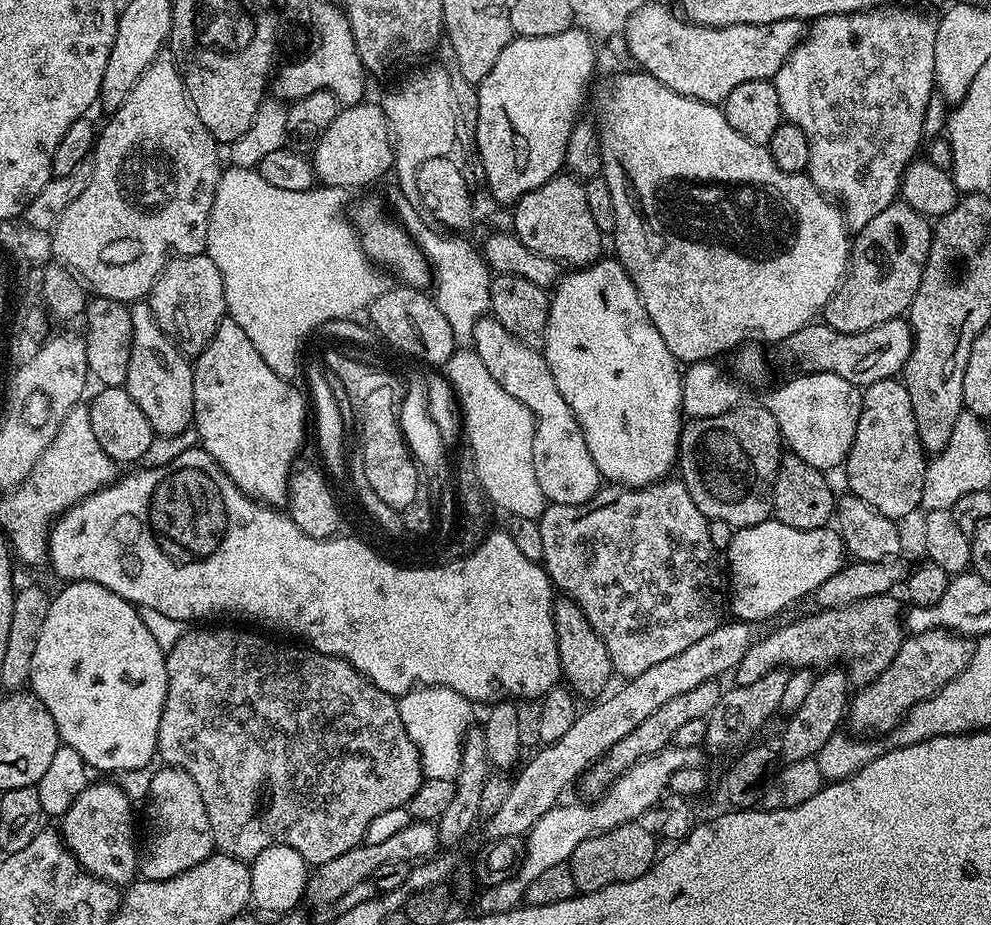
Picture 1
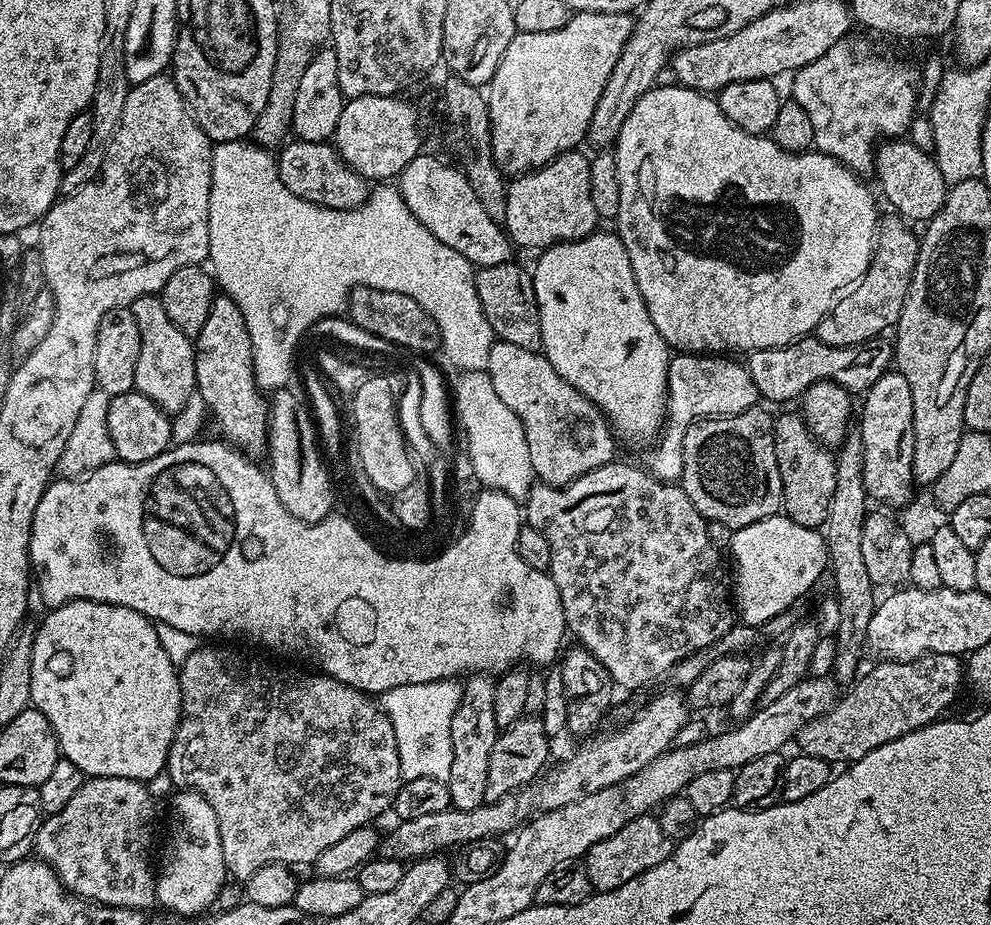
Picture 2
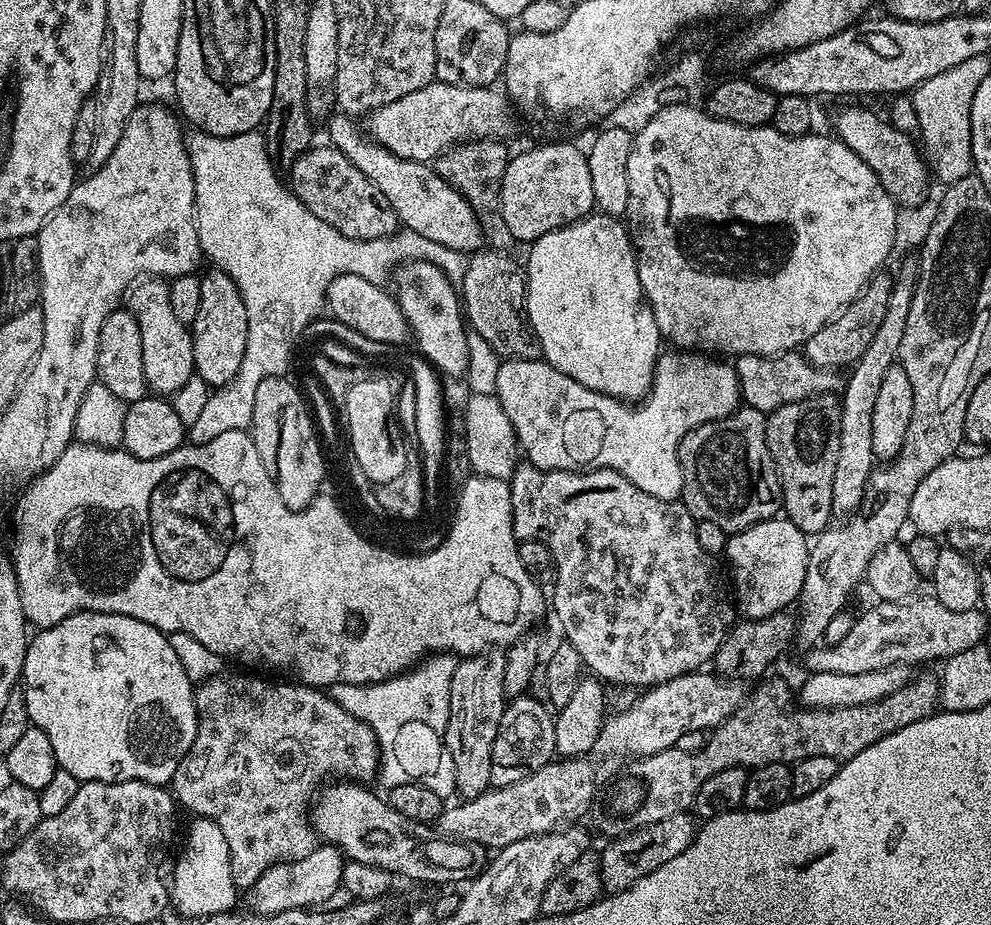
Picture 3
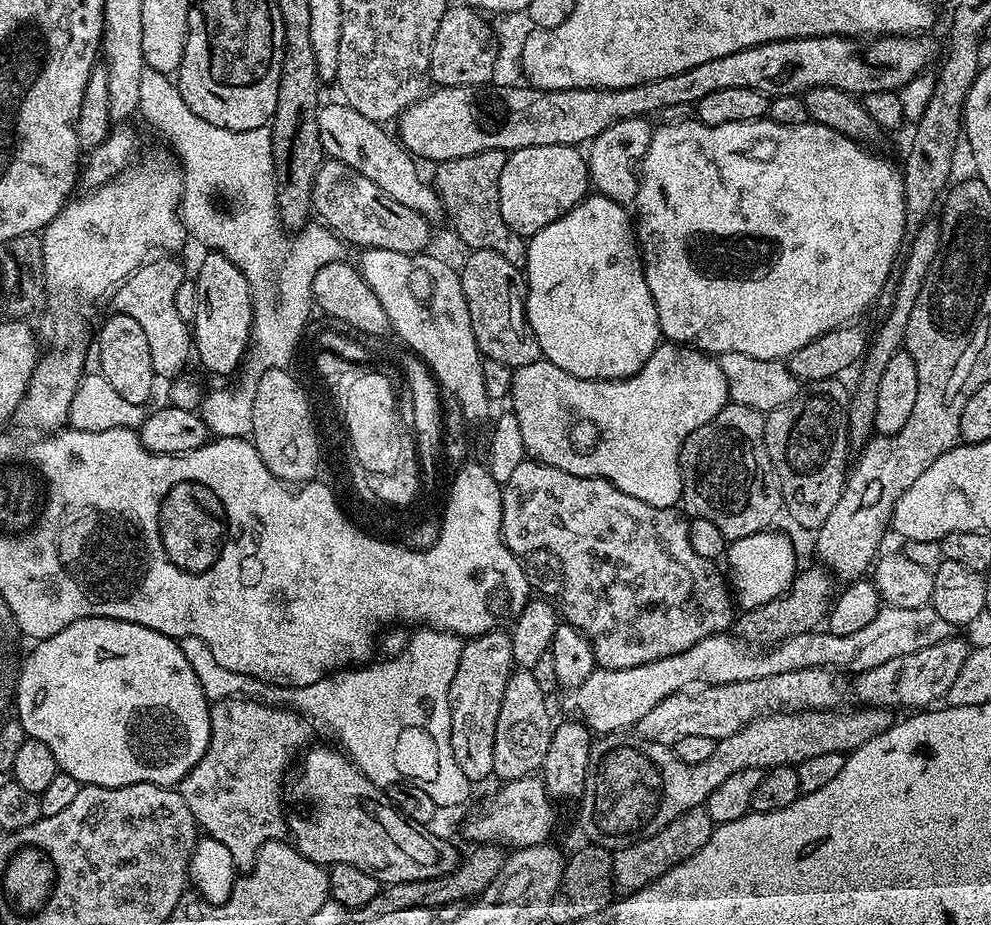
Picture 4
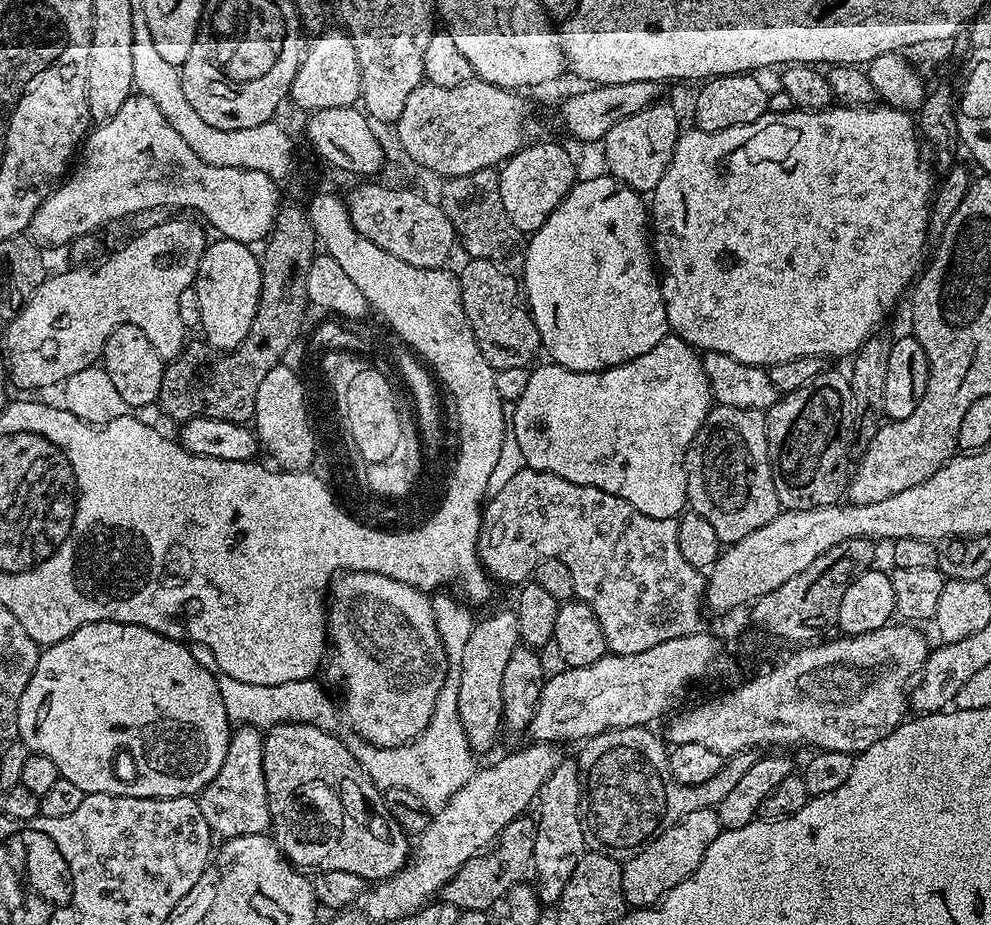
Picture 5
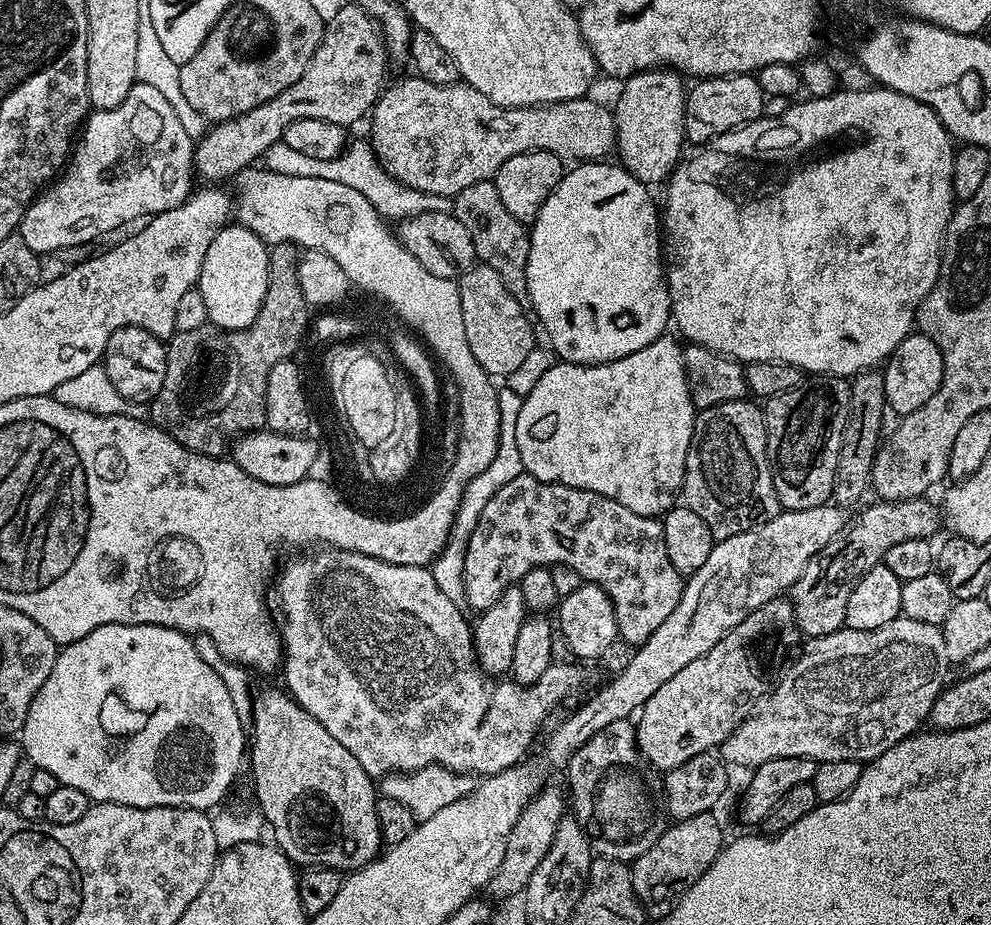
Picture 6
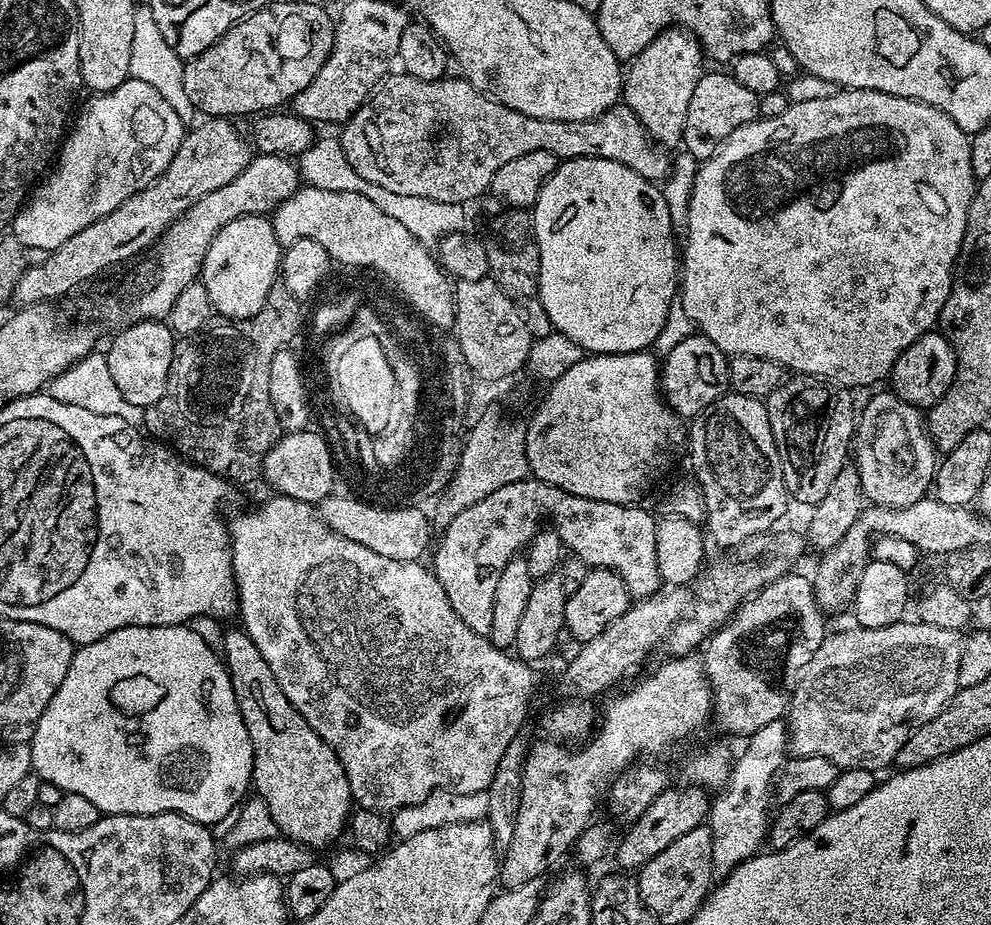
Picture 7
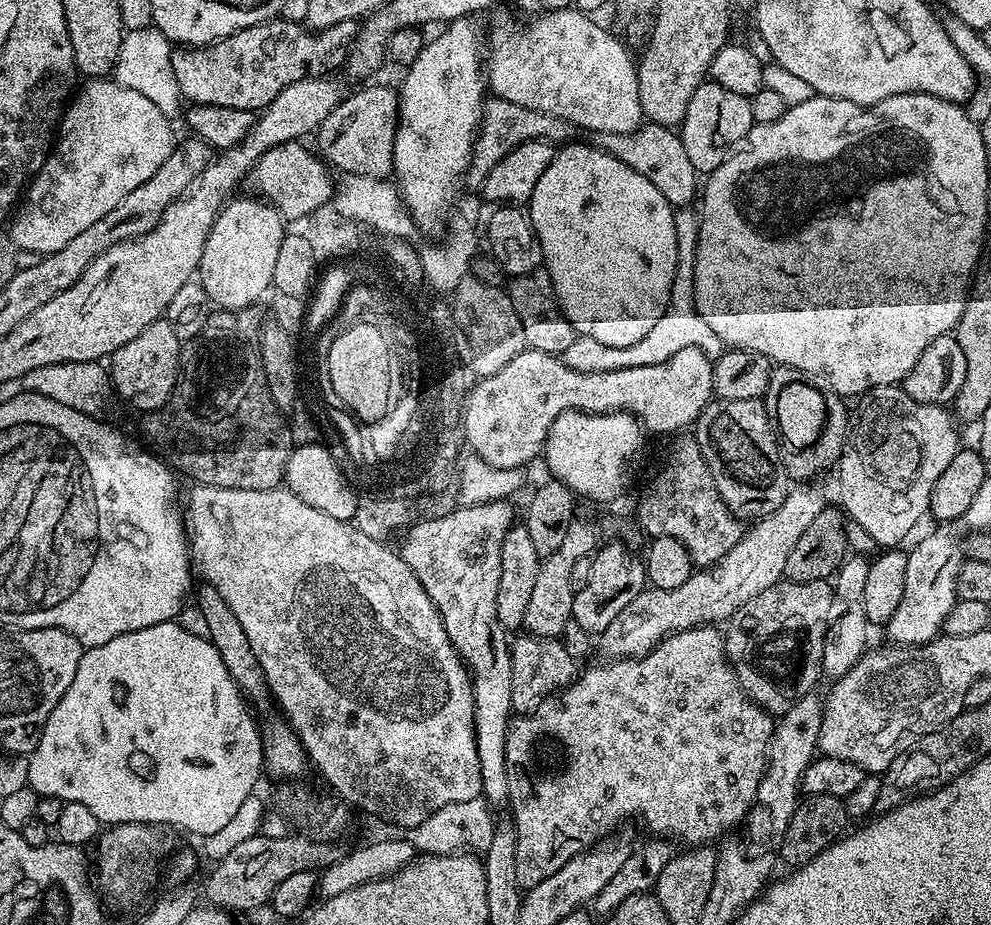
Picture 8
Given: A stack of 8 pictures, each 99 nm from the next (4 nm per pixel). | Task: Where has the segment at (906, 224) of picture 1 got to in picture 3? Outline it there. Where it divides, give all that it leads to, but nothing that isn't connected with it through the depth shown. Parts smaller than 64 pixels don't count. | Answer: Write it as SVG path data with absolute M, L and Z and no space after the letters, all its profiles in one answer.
M884 274L873 276L868 287L844 311L837 312L822 330L818 330L818 334L814 334L804 343L802 355L816 368L844 370L855 364L858 358L862 358L866 346L870 346L870 338L874 338L874 330L882 326L891 289L892 280L889 277L884 277Z

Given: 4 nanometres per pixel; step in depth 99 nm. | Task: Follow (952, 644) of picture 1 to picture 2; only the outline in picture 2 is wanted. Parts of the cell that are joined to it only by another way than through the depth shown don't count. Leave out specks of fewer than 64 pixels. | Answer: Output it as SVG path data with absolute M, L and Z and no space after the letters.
M931 652L917 660L886 660L873 665L845 691L849 691L845 696L843 693L837 699L829 712L802 726L794 744L803 755L822 758L833 766L847 766L870 754L870 750L886 746L886 742L894 742L941 719L955 702L960 680L962 684L966 676L961 657L950 654Z

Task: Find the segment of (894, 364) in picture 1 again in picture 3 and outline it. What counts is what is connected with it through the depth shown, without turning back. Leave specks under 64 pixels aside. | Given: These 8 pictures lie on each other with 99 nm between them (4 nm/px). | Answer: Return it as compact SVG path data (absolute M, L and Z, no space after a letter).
M799 351L781 352L778 356L746 354L735 357L734 367L740 383L740 398L747 407L762 413L770 413L790 402L804 400L808 396L836 394L842 388L839 371L830 368L816 368Z

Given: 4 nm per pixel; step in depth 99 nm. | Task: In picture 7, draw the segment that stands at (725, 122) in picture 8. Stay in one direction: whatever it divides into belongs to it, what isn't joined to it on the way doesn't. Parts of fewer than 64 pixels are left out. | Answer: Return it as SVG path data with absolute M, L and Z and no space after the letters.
M705 71L704 75L700 77L698 86L694 86L694 95L690 97L690 110L686 110L682 148L689 151L698 162L709 160L722 146L722 142L726 142L726 138L730 138L730 134L734 134L734 130L746 126L759 116L760 97L754 94L754 90L746 90L746 86L742 86L742 82L738 82L727 71Z

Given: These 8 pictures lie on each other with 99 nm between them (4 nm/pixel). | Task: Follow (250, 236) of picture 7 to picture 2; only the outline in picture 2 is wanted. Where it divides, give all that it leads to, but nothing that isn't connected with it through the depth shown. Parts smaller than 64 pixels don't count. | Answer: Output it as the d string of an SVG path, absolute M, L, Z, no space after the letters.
M223 294L212 298L206 326L195 337L196 390L204 399L211 419L221 428L223 439L249 457L256 458L268 446L269 405L257 386L252 365L252 347L242 310Z

